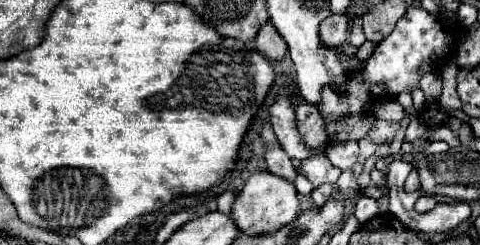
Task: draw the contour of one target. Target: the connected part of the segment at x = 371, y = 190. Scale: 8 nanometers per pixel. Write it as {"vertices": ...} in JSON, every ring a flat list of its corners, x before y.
{"vertices":[[384,181,384,183,380,183,380,185,366,185,366,187,360,187,358,191,360,191,360,195,372,197,372,199,378,201,378,199,382,199,382,197,388,195,390,185,388,185,388,181]]}

